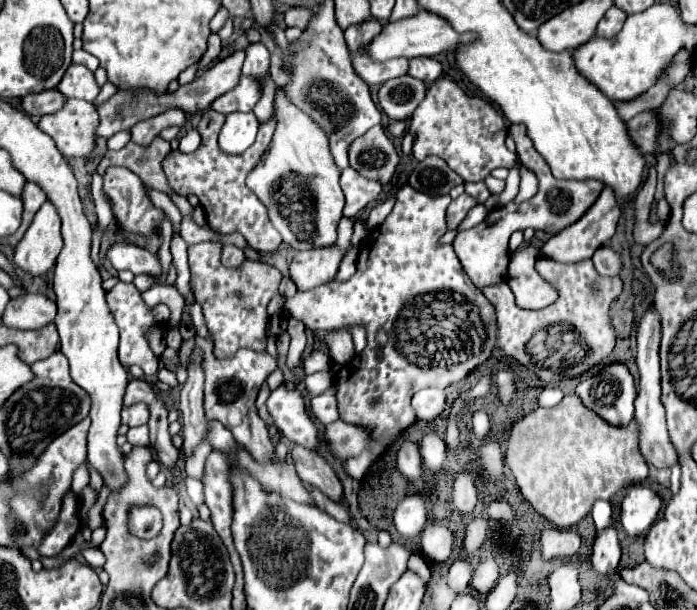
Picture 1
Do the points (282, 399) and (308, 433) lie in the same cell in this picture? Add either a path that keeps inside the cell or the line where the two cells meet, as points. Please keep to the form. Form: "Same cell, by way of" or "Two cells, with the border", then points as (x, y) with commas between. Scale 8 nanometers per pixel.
Same cell, by way of (295, 417)

